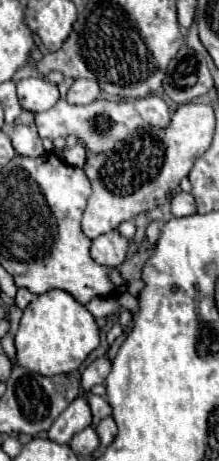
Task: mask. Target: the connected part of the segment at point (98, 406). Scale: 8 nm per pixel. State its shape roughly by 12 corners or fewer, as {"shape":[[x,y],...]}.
{"shape":[[88,395],[94,423],[112,415],[112,407],[100,395]]}

